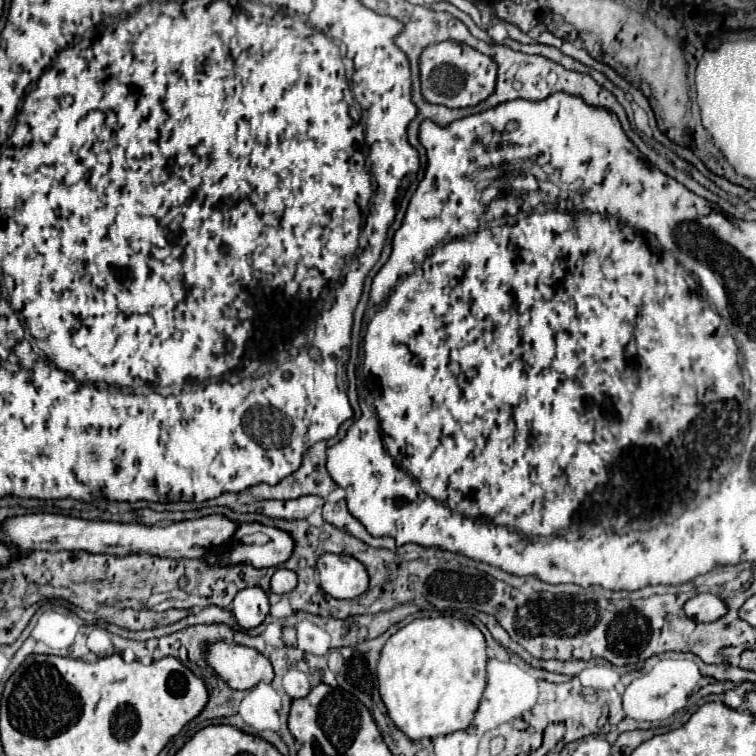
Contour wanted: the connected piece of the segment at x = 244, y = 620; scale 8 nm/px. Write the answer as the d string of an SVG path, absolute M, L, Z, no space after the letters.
M260 586L244 588L242 592L238 592L238 596L234 598L234 604L232 604L232 614L236 616L238 624L244 630L260 626L264 622L264 618L268 616L268 612L270 612L268 594Z

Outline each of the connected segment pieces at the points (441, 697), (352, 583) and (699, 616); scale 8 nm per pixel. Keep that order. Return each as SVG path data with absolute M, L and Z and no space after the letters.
M418 618L392 634L378 660L378 690L394 726L410 740L468 728L486 686L482 632L458 618Z
M324 554L318 558L320 586L332 598L358 598L368 590L366 566L348 554Z
M704 592L704 594L698 594L692 600L688 600L684 606L684 612L686 612L686 616L690 616L698 622L714 622L728 612L728 606L720 596Z

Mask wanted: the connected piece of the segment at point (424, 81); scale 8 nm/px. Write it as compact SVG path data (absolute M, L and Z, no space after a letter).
M452 40L426 46L420 54L420 88L422 96L430 104L442 104L448 108L474 106L490 92L496 84L496 64L490 56L470 48L468 44L458 44Z

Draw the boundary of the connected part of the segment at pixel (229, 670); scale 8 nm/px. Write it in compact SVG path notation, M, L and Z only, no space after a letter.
M210 642L204 650L204 660L232 690L248 690L258 682L272 682L274 678L266 656L236 642Z

